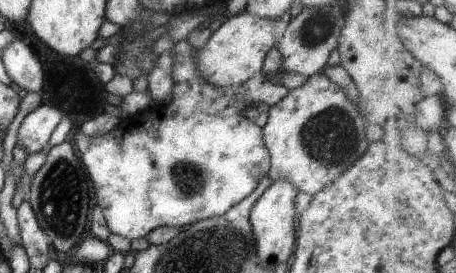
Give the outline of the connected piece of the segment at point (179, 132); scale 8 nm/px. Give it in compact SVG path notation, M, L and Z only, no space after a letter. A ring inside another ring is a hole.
M186 38L174 43L170 48L172 56L172 72L171 76L174 79L172 82L171 98L168 100L169 104L155 103L149 109L146 109L140 113L136 113L132 116L128 116L125 119L119 121L119 123L113 127L108 133L102 136L86 136L80 129L76 130L74 134L73 142L76 145L78 152L80 152L80 160L86 169L86 175L92 182L92 188L94 192L95 205L101 209L106 226L112 234L118 234L122 238L128 240L136 240L142 236L146 236L150 230L161 226L171 226L174 228L180 228L180 226L188 226L188 224L194 224L199 220L210 218L211 216L218 216L224 214L228 208L238 204L242 198L248 196L256 184L267 176L267 172L270 166L268 150L264 146L264 140L262 140L261 128L256 126L254 122L242 115L243 108L252 108L259 103L267 102L268 106L272 106L275 102L278 102L280 98L284 98L288 94L288 90L282 85L270 84L266 82L260 72L256 75L252 75L248 80L238 84L238 86L226 86L226 88L218 88L218 86L212 86L212 84L206 84L198 72L196 72L196 66L194 66L194 48L188 44Z

